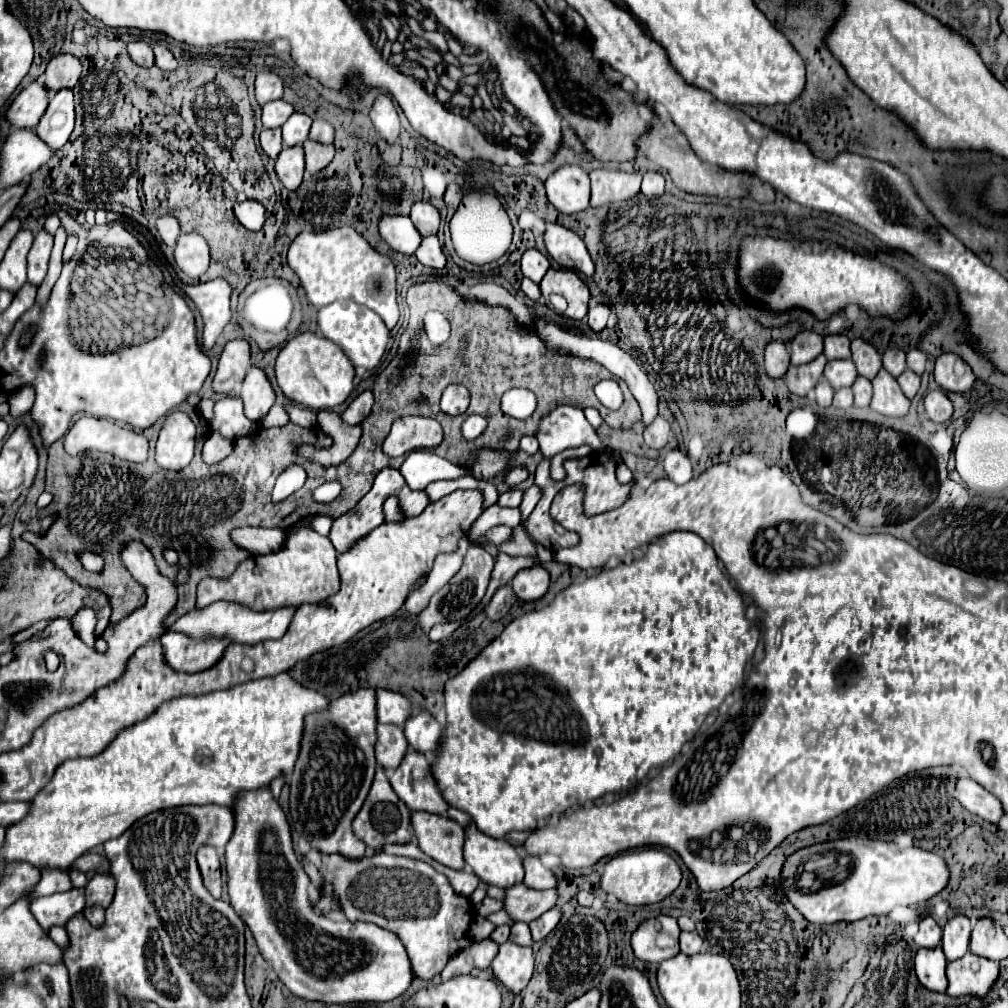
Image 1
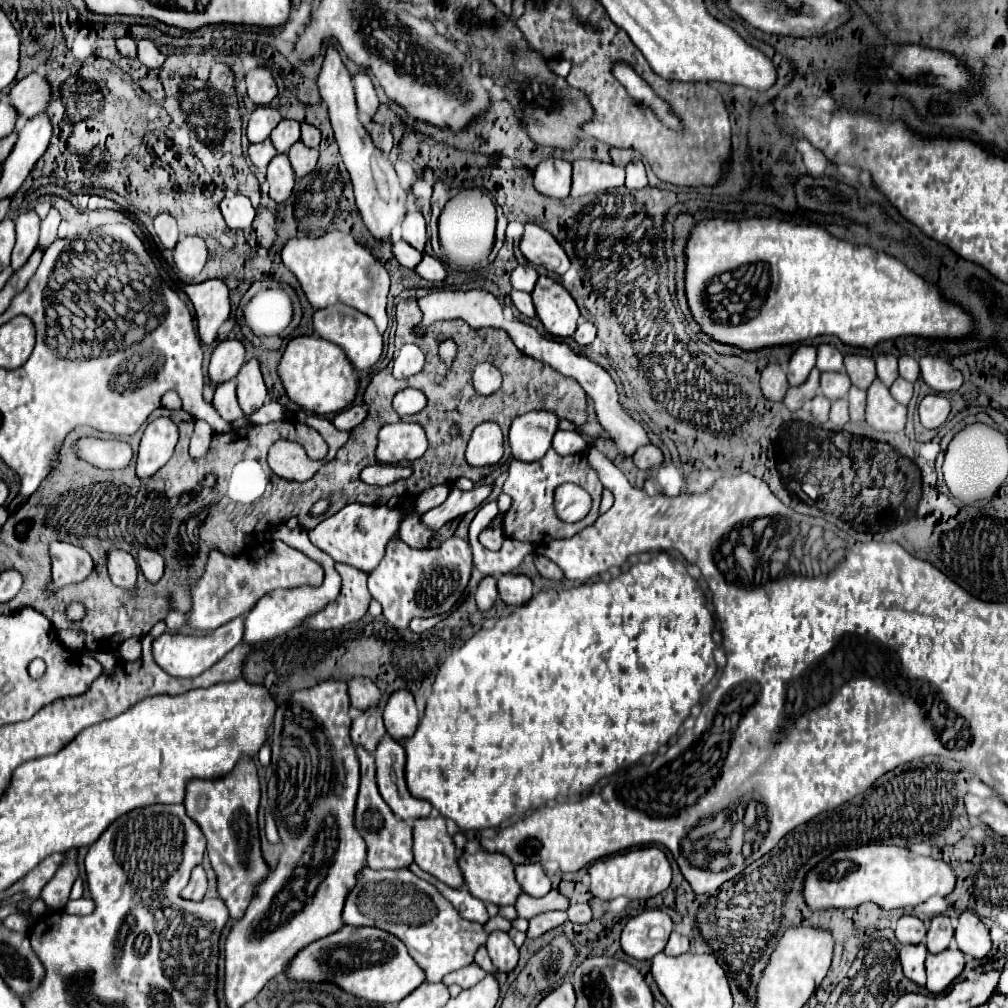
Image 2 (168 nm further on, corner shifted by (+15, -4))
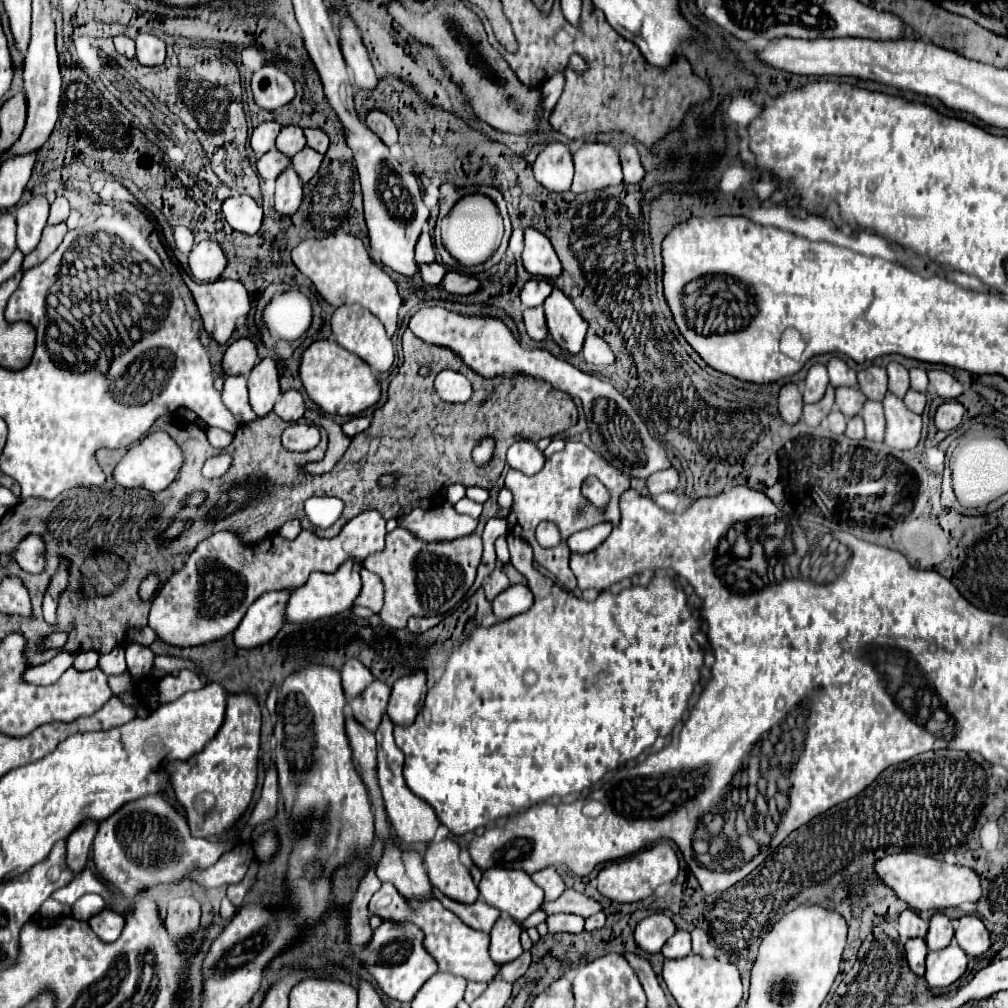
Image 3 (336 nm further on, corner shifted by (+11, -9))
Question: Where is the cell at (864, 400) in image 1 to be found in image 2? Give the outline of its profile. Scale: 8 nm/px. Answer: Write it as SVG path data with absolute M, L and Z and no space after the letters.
M850 386L848 390L848 404L850 404L850 420L858 422L864 420L864 390Z

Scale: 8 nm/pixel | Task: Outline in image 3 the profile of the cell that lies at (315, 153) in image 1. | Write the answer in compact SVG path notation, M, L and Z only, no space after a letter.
M304 147L296 157L292 157L292 167L296 169L298 177L304 183L308 183L316 175L322 159L324 159L324 155L320 155L318 151L312 151L310 147Z

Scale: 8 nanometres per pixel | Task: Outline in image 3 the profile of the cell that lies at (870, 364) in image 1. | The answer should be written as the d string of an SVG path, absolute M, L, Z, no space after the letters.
M866 367L858 373L858 385L860 391L872 399L872 401L882 401L886 391L888 391L888 375L884 367Z

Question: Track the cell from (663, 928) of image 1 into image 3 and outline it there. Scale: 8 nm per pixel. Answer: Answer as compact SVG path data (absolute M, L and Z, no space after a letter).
M654 913L642 919L634 931L634 939L646 953L658 953L662 945L676 933L676 925L670 917L662 913Z

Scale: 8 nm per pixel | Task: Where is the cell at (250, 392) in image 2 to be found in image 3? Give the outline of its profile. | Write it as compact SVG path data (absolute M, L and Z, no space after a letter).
M264 357L256 363L252 373L248 375L248 391L250 391L250 405L254 413L266 415L272 411L276 399L280 397L280 375L278 363L272 357Z

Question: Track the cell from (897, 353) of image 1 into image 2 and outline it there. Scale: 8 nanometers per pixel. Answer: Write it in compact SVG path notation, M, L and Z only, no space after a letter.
M880 354L876 358L876 376L890 386L898 376L898 360L894 354Z

